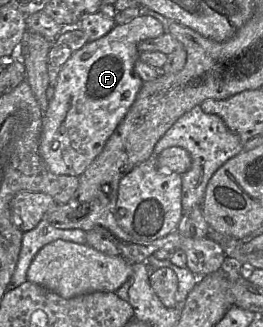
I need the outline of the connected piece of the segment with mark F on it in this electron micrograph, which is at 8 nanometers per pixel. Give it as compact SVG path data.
M138 16L128 23L116 24L100 39L87 42L62 65L42 118L39 154L50 172L79 177L101 153L142 87L143 81L134 72L140 54L138 43L163 33L157 19Z

